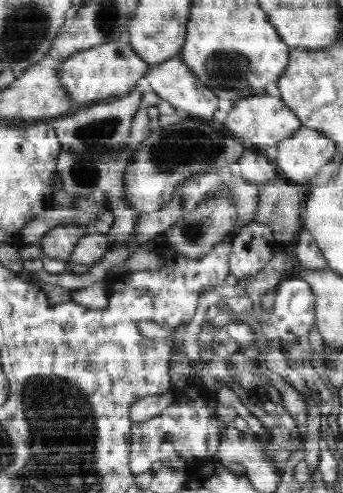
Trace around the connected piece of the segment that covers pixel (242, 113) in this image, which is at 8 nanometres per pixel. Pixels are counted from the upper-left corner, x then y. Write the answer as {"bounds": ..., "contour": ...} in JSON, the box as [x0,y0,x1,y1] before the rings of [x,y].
{"bounds":[223,95,301,154],"contour":[[[275,95],[249,96],[241,102],[235,103],[235,107],[229,111],[229,117],[223,122],[228,132],[239,141],[243,141],[245,149],[253,149],[258,153],[265,154],[266,148],[279,143],[283,139],[291,137],[297,130],[301,129],[299,116],[285,105],[281,97]]]}

